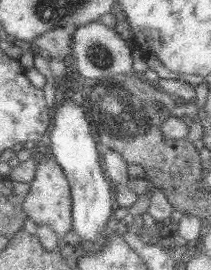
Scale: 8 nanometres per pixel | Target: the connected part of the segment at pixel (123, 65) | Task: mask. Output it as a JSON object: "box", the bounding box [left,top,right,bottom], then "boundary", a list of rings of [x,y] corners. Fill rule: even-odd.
{"box":[70,21,143,81],"boundary":[[[99,21],[90,22],[70,30],[71,49],[74,53],[71,73],[78,81],[88,79],[102,79],[116,74],[136,74],[142,77],[143,73],[137,71],[132,65],[133,45],[127,43],[115,29],[109,28]]]}

